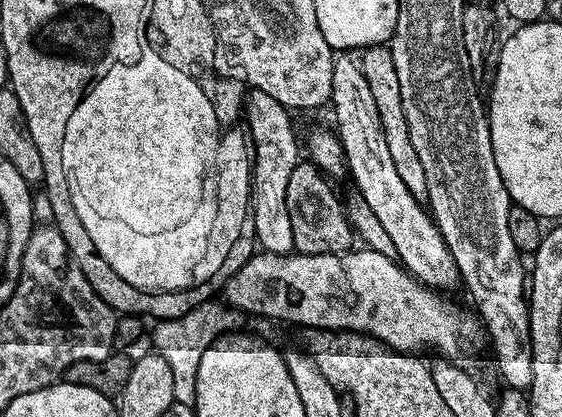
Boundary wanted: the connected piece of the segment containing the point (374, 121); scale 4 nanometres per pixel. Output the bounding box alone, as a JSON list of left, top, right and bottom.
[329,52,423,222]

